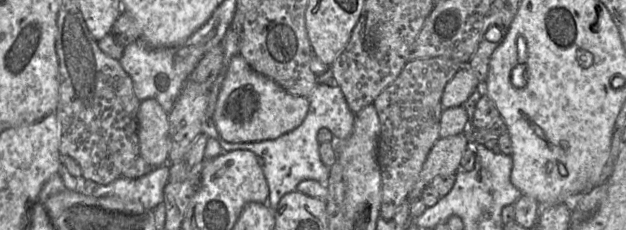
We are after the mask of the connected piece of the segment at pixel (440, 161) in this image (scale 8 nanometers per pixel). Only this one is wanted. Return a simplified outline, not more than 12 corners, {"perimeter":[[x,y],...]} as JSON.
{"perimeter":[[465,132],[438,139],[408,199],[437,175],[456,174],[468,146]]}

